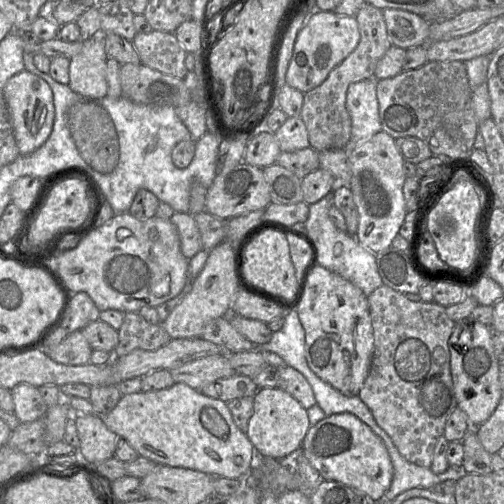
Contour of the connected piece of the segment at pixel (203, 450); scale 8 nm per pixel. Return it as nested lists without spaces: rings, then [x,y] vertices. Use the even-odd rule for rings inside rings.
[[[177,382],[156,391],[139,391],[122,395],[116,406],[107,414],[94,410],[88,413],[99,417],[109,430],[125,439],[140,456],[157,464],[197,470],[211,476],[241,479],[246,476],[254,457],[254,446],[246,434],[235,424],[226,402],[214,399]]]

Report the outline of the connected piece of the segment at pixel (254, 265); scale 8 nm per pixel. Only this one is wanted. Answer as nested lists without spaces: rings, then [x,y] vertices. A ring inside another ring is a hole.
[[[266,230],[257,236],[245,251],[244,276],[252,284],[265,288],[286,299],[297,292],[299,273],[293,265],[287,235],[276,230]]]

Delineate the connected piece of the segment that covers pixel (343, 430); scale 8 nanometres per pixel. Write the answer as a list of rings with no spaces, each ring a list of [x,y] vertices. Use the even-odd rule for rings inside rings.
[[[352,413],[329,415],[311,425],[301,450],[324,480],[337,481],[363,492],[371,502],[384,499],[393,478],[393,465],[382,439]]]

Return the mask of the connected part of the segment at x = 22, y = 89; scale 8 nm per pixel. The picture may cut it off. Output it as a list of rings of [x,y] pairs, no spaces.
[[[24,68],[7,81],[2,91],[19,153],[29,155],[41,147],[52,132],[55,118],[52,90],[45,80]]]

